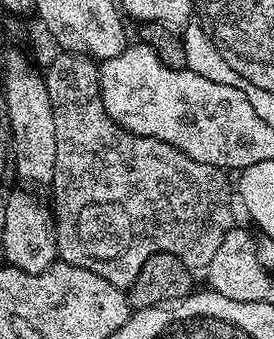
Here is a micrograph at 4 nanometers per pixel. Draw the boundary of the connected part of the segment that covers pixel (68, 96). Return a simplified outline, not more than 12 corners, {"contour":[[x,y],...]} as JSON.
{"contour":[[98,65],[44,69],[60,263],[117,288],[208,269],[226,169],[123,130]]}

